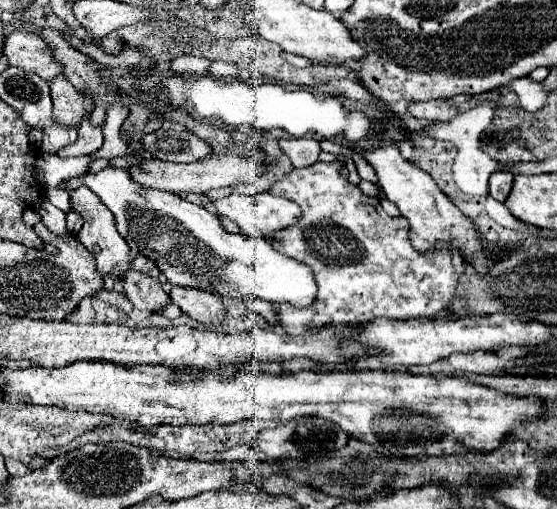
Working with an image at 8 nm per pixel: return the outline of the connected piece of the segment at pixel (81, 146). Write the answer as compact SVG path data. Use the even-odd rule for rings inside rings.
M82 91L82 95L84 95L86 101L88 101L88 113L86 113L86 117L82 119L82 123L80 123L80 127L78 127L78 139L76 139L72 145L62 147L62 149L56 151L56 155L60 155L60 157L92 155L92 153L96 153L96 151L102 147L102 141L104 141L102 131L100 131L100 127L96 127L96 125L90 123L90 115L92 115L92 111L94 111L94 107L96 107L94 97L92 97L88 91Z

